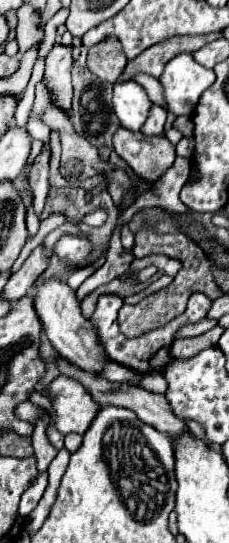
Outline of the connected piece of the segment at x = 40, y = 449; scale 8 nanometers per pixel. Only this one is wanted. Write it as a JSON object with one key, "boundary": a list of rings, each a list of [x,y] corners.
{"boundary":[[[46,409],[44,411],[44,417],[38,419],[38,423],[34,425],[34,433],[32,433],[32,447],[34,447],[34,453],[36,453],[36,459],[38,459],[38,471],[46,471],[50,461],[56,457],[56,449],[50,445],[48,437],[46,437],[46,427],[50,423],[50,413]]]}

